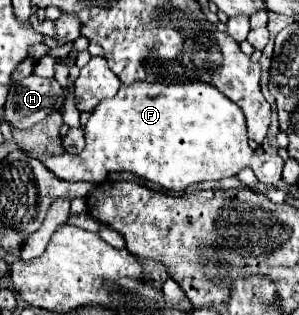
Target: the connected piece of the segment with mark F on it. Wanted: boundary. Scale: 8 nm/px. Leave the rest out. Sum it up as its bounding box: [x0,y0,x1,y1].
[45,81,283,191]

